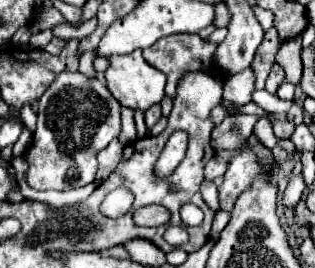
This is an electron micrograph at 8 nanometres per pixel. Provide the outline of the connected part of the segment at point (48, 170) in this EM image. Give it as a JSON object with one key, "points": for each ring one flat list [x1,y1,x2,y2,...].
{"points":[[60,73,52,85,46,89,46,93,38,99,38,123,36,131,32,135,32,141,28,149,24,151,24,157,28,161,28,173,26,183,36,191,46,189,76,189,84,187,94,181,96,175,96,155,120,133,120,105,110,97,106,85,102,85,98,79,88,77,84,73]]}

